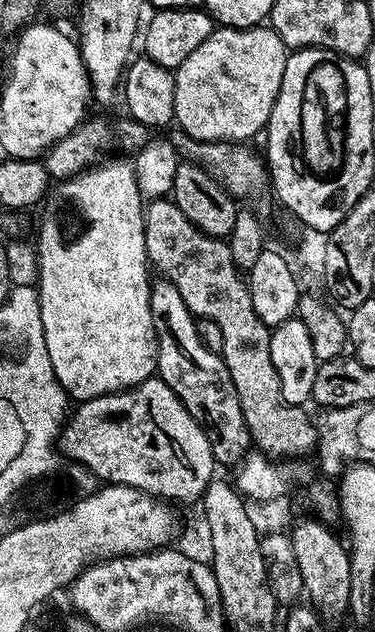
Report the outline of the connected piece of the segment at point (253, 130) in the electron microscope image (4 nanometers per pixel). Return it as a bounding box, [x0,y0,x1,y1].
[173,25,289,144]

